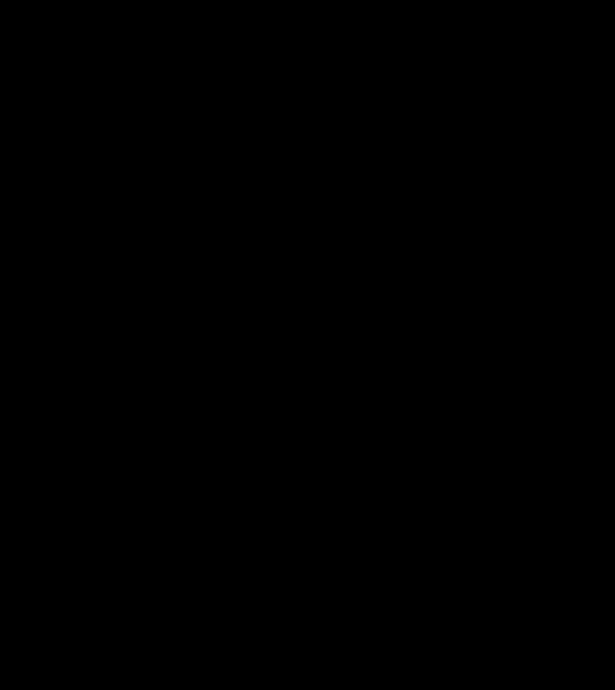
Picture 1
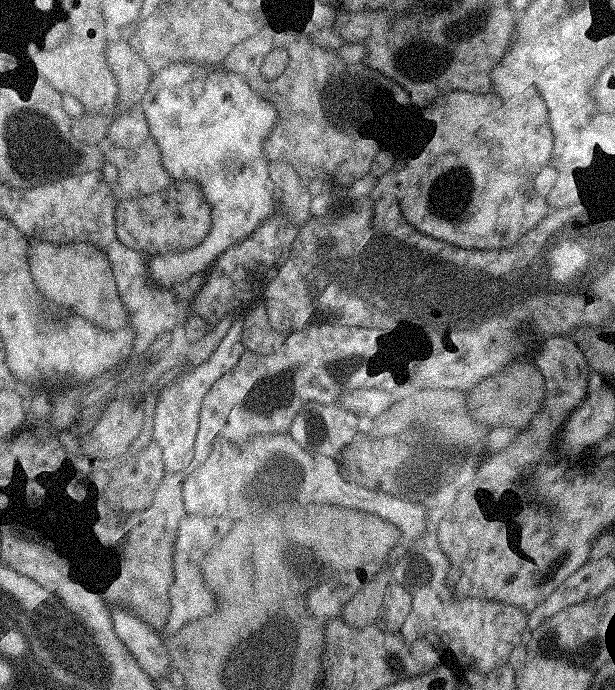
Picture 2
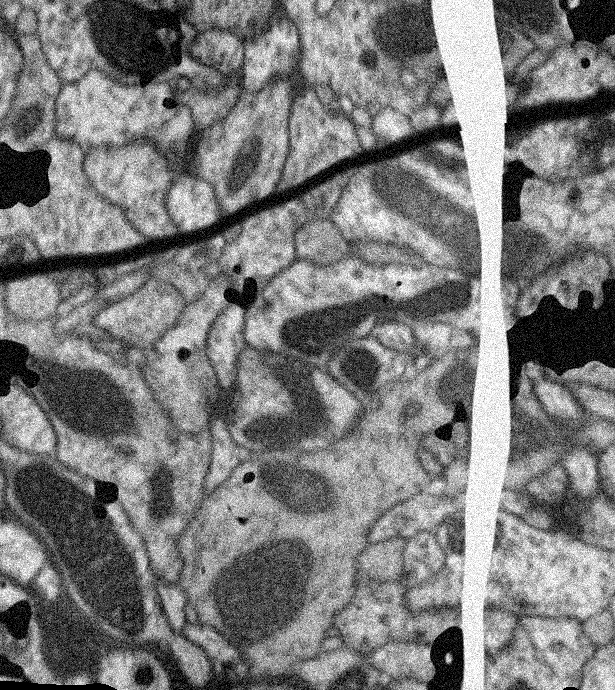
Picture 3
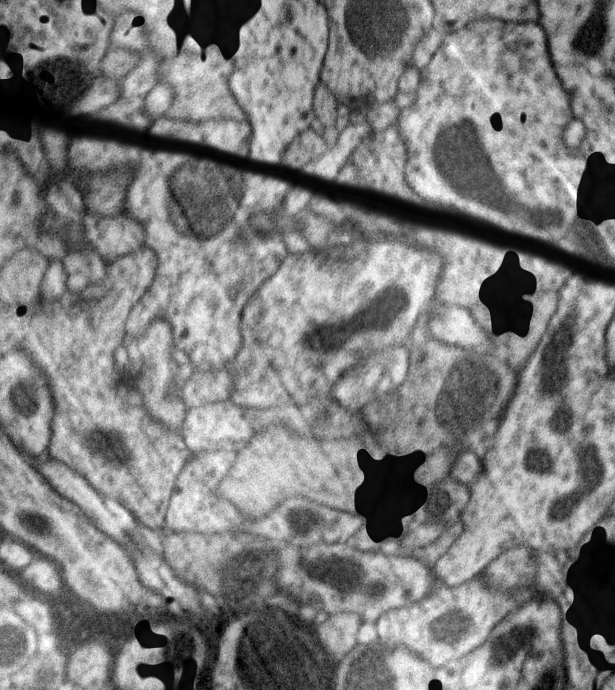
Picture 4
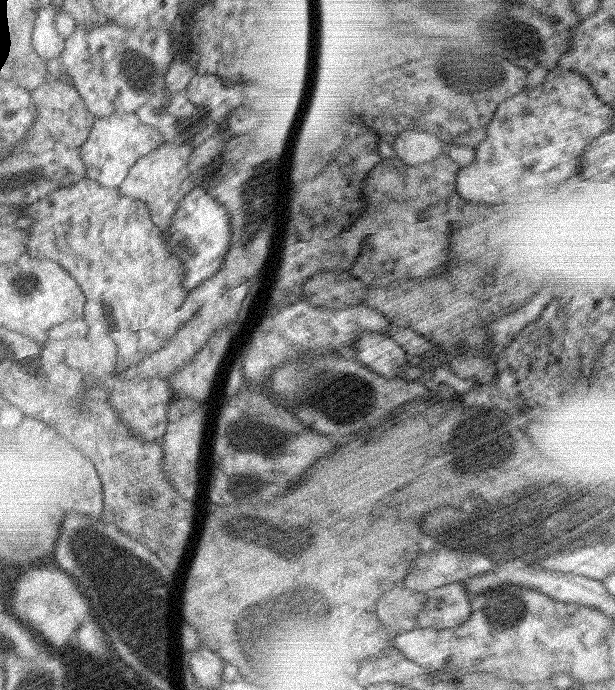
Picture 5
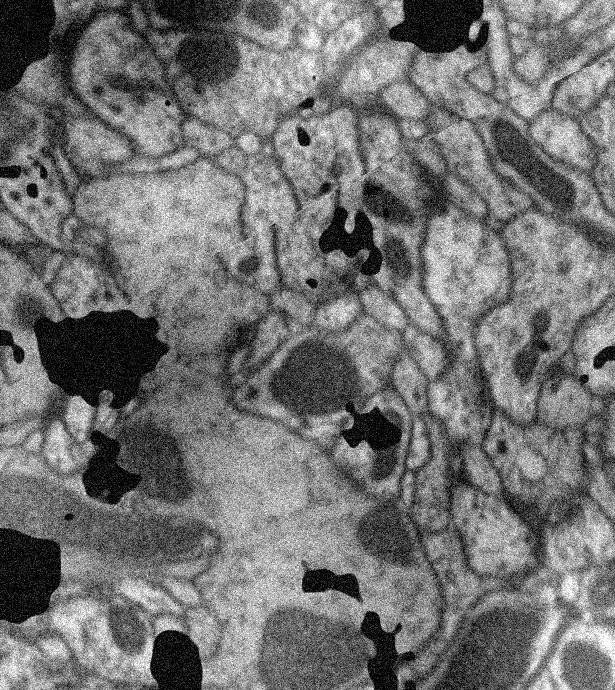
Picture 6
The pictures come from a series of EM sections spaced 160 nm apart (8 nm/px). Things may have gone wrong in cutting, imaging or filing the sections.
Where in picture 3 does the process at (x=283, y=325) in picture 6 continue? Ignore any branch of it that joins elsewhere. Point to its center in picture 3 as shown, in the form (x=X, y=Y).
(x=398, y=336)

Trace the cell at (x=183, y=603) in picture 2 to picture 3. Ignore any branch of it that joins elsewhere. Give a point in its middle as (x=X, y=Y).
(x=227, y=455)

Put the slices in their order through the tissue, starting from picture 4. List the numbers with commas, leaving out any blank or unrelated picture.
4, 2, 3, 5, 6

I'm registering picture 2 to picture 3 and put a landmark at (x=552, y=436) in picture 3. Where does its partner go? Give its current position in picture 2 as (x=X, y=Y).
(x=507, y=475)

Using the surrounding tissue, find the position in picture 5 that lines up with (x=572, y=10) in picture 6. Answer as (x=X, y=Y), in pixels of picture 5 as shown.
(x=119, y=28)

